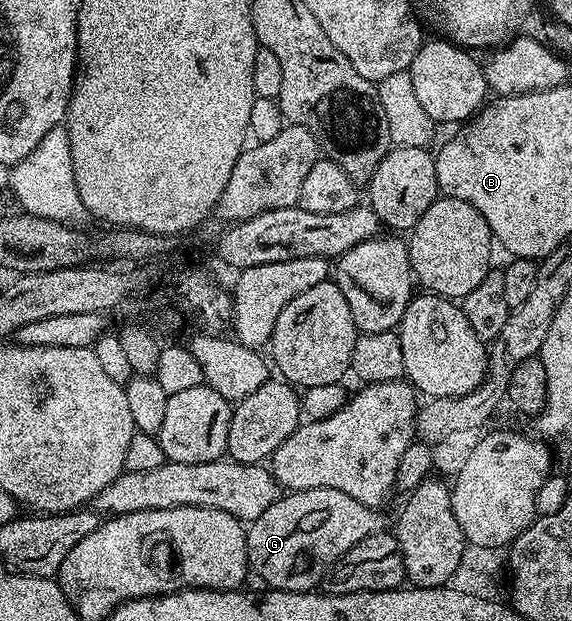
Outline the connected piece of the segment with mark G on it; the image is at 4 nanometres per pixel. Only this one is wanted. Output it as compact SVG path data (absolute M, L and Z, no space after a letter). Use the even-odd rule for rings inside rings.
M298 489L296 491L286 492L284 495L278 496L275 503L271 503L271 507L267 507L267 511L263 511L263 515L259 515L259 519L248 522L247 532L245 535L245 546L247 547L247 555L249 556L249 567L252 572L263 575L266 586L269 589L282 589L288 593L307 593L316 590L320 586L321 578L325 576L325 572L339 560L344 553L351 551L351 547L355 547L355 543L363 543L363 539L367 539L376 533L386 532L384 512L367 507L363 503L359 503L359 499L351 499L351 495L347 495L343 491L335 491L334 489Z

